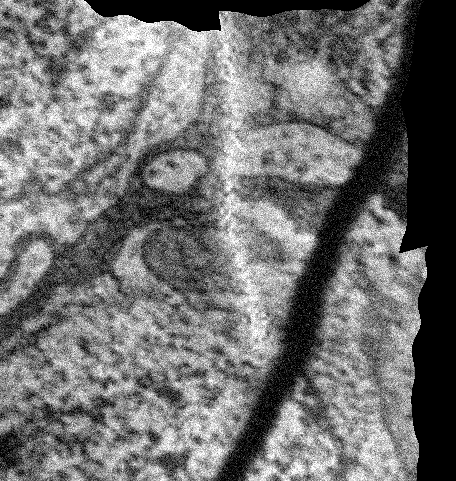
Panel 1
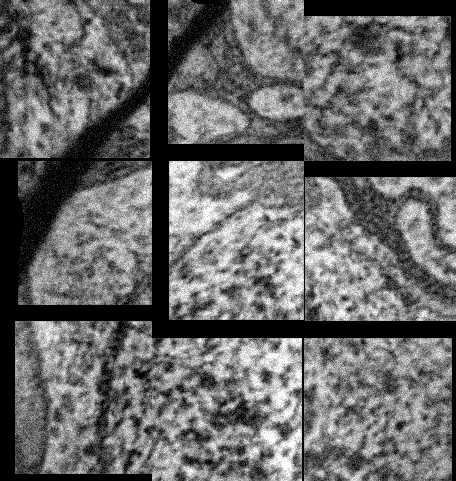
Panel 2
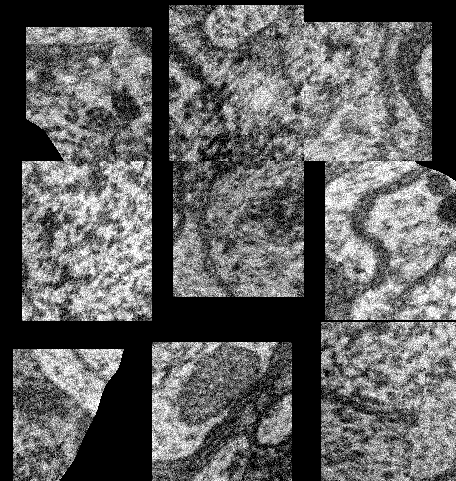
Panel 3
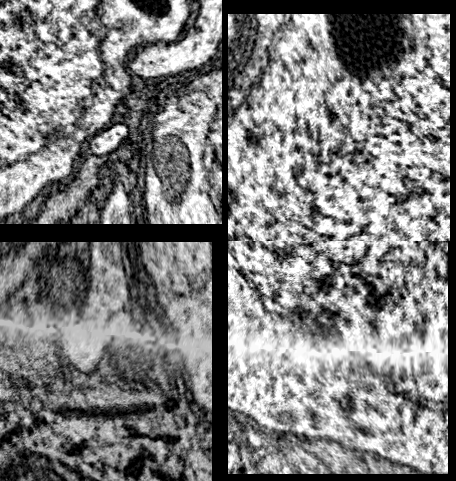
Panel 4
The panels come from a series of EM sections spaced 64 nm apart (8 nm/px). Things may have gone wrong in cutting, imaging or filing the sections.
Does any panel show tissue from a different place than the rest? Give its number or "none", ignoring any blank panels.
none

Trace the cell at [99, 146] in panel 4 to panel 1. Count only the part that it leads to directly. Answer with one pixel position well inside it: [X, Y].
[179, 172]

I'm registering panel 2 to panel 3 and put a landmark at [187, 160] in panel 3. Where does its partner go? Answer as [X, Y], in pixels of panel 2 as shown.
[34, 40]

